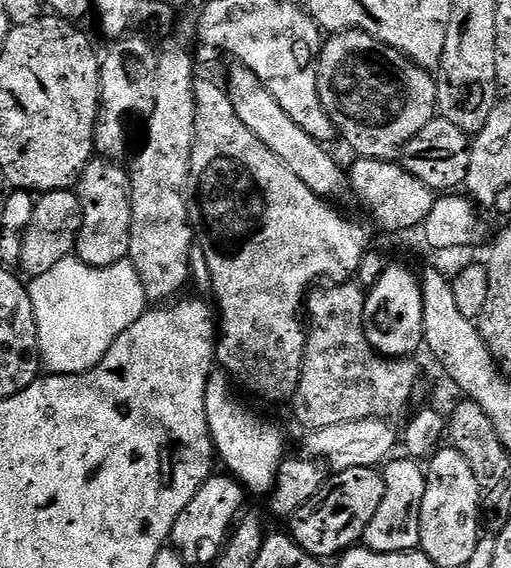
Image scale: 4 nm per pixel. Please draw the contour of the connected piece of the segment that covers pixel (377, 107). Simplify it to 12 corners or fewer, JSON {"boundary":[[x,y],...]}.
{"boundary":[[367,32],[319,53],[321,102],[359,158],[430,120],[428,69]]}

